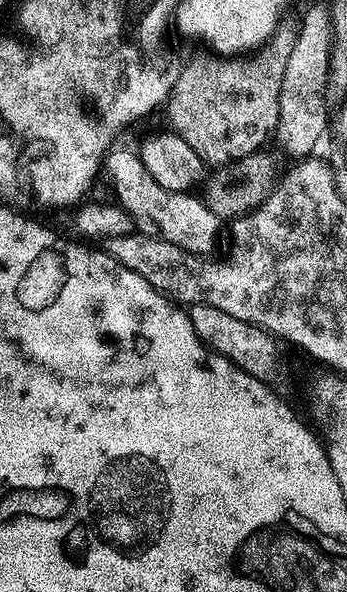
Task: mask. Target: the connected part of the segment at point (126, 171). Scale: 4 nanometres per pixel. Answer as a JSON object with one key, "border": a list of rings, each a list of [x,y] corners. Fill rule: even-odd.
{"border":[[[110,148],[109,152],[103,158],[103,173],[109,176],[109,181],[113,184],[113,193],[116,204],[125,210],[126,216],[133,221],[136,232],[145,233],[148,237],[160,237],[162,241],[167,243],[175,243],[180,249],[185,249],[189,253],[199,253],[209,255],[214,252],[213,240],[217,237],[217,225],[219,219],[211,212],[209,206],[199,196],[193,197],[190,192],[176,193],[171,190],[164,190],[151,174],[144,167],[140,156],[136,152],[133,153],[129,149]]]}

